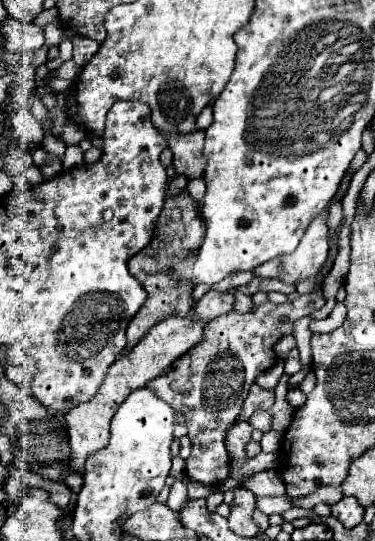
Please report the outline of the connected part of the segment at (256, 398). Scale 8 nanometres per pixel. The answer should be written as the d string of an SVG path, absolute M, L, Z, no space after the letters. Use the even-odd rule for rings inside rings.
M253 384L251 390L249 390L249 396L243 404L243 410L241 410L241 416L239 420L247 420L257 412L257 410L269 410L275 402L275 392L273 390L265 390L261 388L259 384Z

